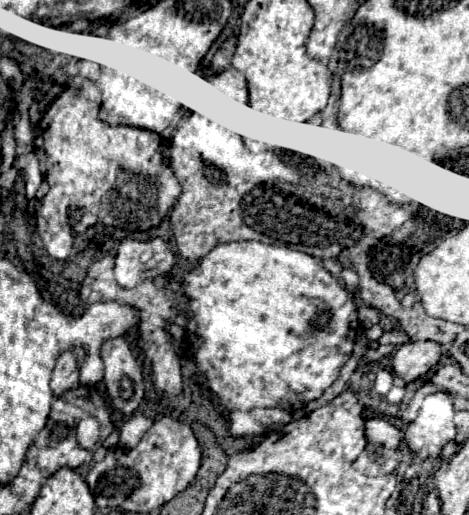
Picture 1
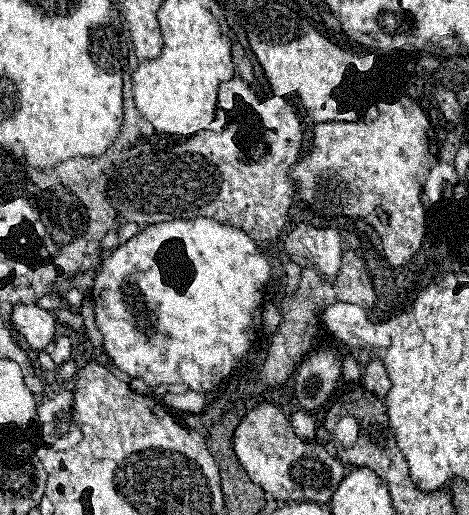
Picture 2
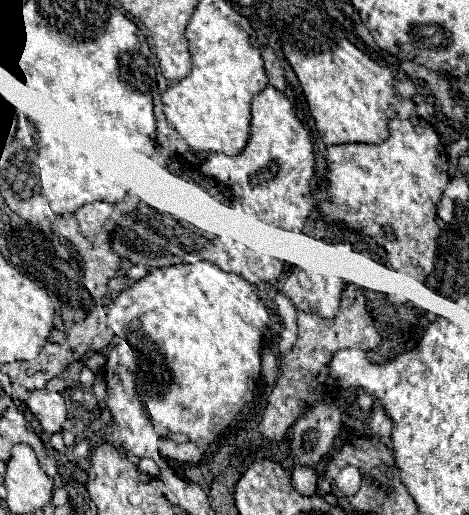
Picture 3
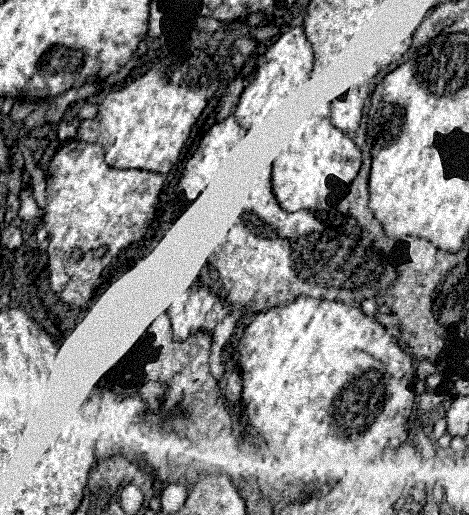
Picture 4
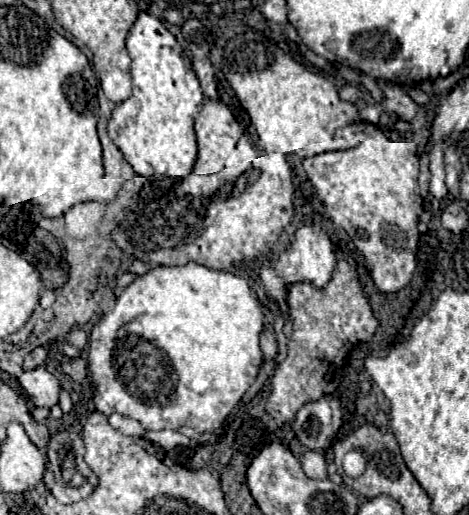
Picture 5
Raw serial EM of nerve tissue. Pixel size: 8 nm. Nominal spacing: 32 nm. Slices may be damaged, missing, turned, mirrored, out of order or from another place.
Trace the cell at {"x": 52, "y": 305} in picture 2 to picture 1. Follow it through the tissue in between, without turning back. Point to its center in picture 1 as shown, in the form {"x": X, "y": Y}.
{"x": 394, "y": 338}

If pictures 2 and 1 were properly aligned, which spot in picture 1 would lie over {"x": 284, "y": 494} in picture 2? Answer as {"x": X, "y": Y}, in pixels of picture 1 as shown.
{"x": 141, "y": 507}

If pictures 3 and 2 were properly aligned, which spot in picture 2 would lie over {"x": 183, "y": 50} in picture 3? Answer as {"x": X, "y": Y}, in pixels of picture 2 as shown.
{"x": 155, "y": 29}

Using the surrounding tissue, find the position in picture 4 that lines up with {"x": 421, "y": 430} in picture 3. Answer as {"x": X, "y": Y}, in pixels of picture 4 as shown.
{"x": 65, "y": 452}

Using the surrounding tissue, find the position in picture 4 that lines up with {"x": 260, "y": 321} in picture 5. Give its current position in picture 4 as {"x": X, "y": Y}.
{"x": 241, "y": 361}

